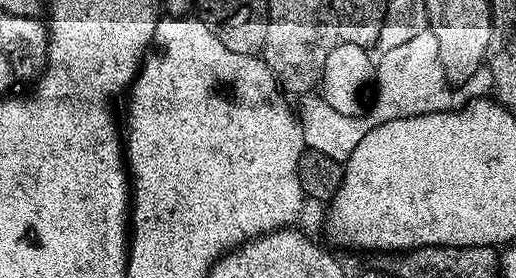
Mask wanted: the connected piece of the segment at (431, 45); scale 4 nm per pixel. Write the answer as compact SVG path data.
M430 31L407 40L393 49L385 49L374 65L374 90L376 98L372 101L372 110L368 114L351 117L342 115L326 103L322 95L308 95L298 105L298 116L304 143L308 149L317 149L330 159L347 161L348 157L362 143L362 135L369 133L375 125L390 123L394 119L406 119L431 113L450 113L453 109L462 109L476 97L486 97L493 92L494 75L491 68L481 67L469 77L463 78L461 89L451 89L449 74L444 68L438 39Z

